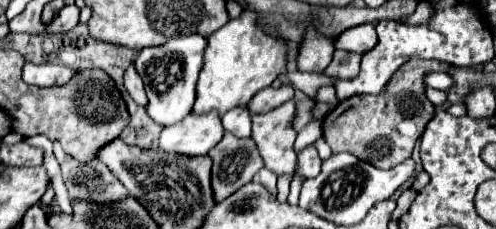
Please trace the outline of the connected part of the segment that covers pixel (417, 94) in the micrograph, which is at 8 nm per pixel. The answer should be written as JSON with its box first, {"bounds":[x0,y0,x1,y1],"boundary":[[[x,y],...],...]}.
{"bounds":[322,59,450,169],"boundary":[[[410,59],[396,75],[392,75],[380,95],[356,95],[340,101],[322,123],[324,141],[330,145],[332,153],[346,151],[378,169],[392,169],[404,163],[410,157],[416,139],[420,139],[424,127],[434,117],[434,105],[426,101],[422,77],[428,71],[446,71],[448,67],[450,65],[440,61]]]}

